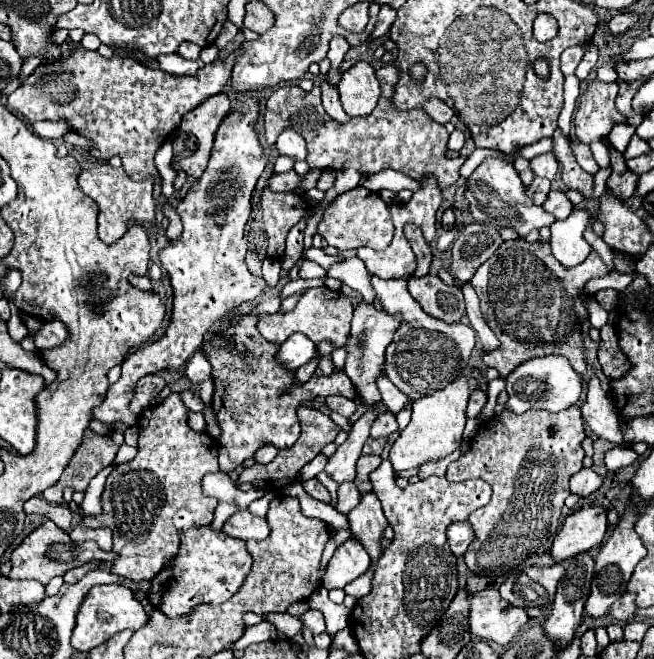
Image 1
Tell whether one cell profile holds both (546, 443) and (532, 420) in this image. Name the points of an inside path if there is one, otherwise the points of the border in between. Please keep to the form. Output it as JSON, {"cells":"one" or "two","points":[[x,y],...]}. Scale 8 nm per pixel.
{"cells":"one","points":[[542,431]]}

